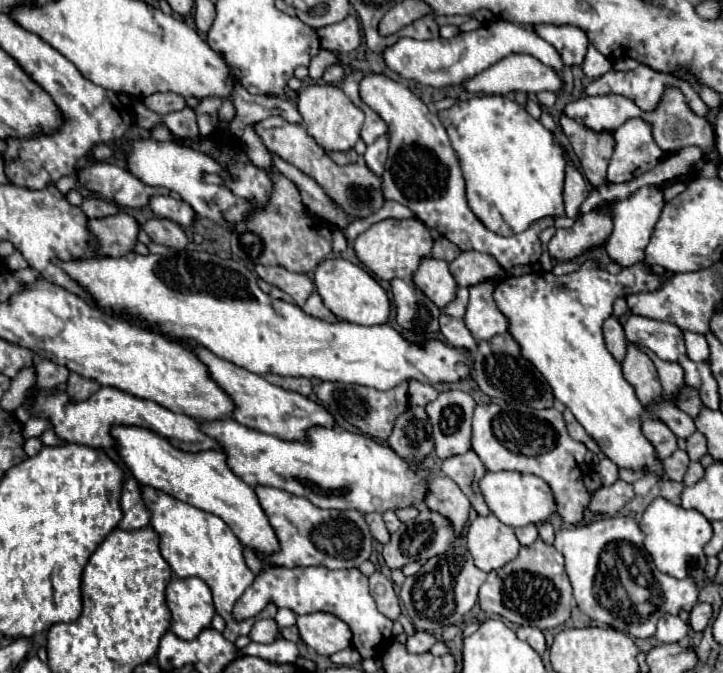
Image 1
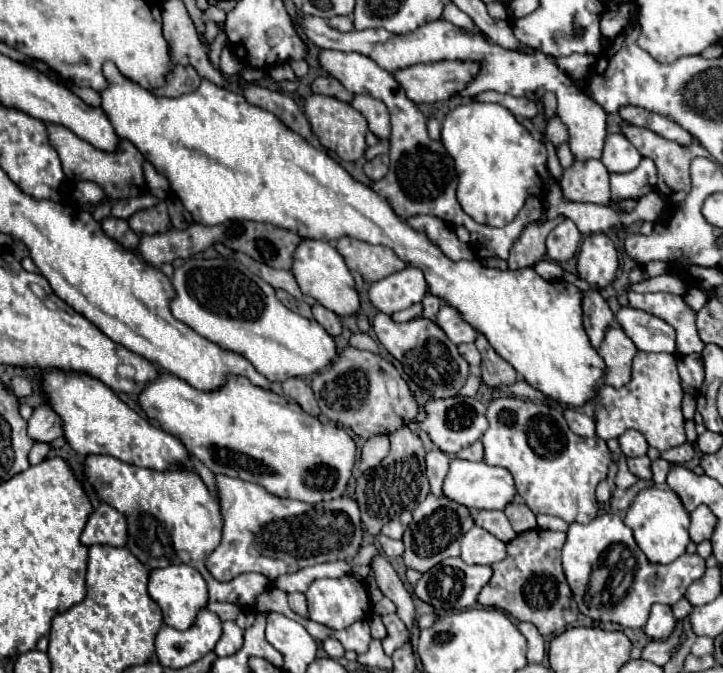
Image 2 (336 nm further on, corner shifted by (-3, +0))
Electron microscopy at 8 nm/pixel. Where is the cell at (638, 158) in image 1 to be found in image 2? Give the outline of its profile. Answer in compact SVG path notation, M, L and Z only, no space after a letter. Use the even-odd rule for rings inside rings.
M608 134L602 164L608 172L630 172L640 164L642 156L624 134Z

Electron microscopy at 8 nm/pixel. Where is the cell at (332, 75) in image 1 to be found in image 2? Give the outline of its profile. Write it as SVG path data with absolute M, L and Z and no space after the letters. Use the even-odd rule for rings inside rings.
M320 76L312 82L312 90L314 94L324 94L324 96L332 96L332 98L338 98L342 102L352 102L354 94L350 94L336 78L332 76Z

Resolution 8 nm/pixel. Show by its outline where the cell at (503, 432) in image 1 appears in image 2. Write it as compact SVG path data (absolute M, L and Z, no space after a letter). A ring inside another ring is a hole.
M514 396L494 400L488 406L486 418L488 418L490 426L482 436L482 444L484 444L484 452L486 452L484 462L490 466L502 466L514 476L514 486L516 486L518 496L524 498L526 506L534 514L558 516L568 524L572 524L572 522L588 524L596 518L598 502L596 502L594 490L596 490L598 482L606 478L608 464L612 458L604 440L576 436L568 428L560 406L550 406L544 402L528 402L528 400L520 400Z

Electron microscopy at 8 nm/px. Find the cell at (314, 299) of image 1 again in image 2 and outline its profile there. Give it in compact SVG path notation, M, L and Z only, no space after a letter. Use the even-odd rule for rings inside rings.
M316 304L316 306L312 308L312 314L314 314L314 320L316 320L330 336L340 336L342 324L340 324L340 318L338 318L334 312L330 312L328 308Z

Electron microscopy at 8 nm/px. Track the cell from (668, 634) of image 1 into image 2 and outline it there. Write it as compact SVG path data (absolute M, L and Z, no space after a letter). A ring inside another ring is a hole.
M654 604L650 618L644 626L644 632L654 640L666 640L672 634L674 624L676 624L676 620L672 616L672 608L664 606L664 604Z

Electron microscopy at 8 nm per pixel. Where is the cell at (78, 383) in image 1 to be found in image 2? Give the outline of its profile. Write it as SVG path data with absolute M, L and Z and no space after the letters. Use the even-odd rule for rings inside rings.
M40 404L32 418L28 420L28 434L34 442L52 442L54 438L62 436L62 420L60 416L48 406L48 404Z

